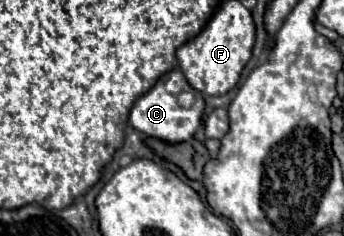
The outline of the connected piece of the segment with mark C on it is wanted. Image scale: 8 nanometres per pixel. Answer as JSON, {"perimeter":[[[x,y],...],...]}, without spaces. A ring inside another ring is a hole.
{"perimeter":[[[172,69],[168,73],[164,73],[156,85],[146,93],[142,95],[134,107],[132,107],[132,113],[130,113],[130,125],[138,131],[142,131],[144,135],[148,137],[156,137],[164,143],[184,143],[184,141],[190,141],[200,125],[200,119],[202,119],[202,111],[204,111],[204,97],[202,93],[194,91],[190,87],[190,83],[186,81],[186,77],[182,75],[180,69]],[[182,91],[190,91],[196,95],[196,103],[190,107],[190,109],[184,109],[184,107],[178,107],[176,103],[176,95],[182,93]]]}

